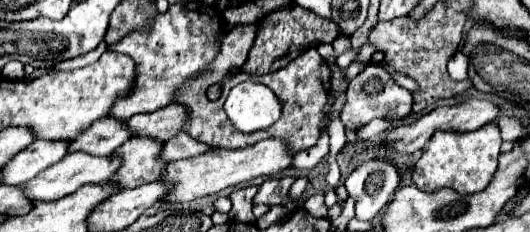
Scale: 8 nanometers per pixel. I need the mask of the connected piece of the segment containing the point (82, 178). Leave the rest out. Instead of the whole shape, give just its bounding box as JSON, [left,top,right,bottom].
[20,152,120,202]

